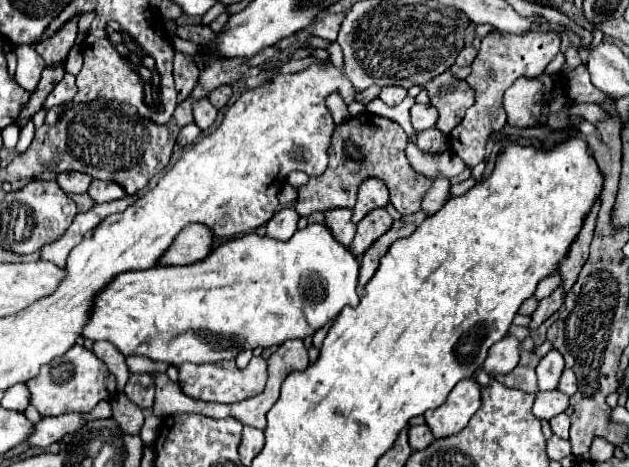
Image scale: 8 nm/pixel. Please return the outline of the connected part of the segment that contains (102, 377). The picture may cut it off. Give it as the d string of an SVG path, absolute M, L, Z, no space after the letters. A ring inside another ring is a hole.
M76 344L62 356L60 364L42 366L38 376L26 382L32 398L30 402L42 416L60 416L66 412L90 412L100 400L114 398L114 376L108 372L106 364L88 348Z

